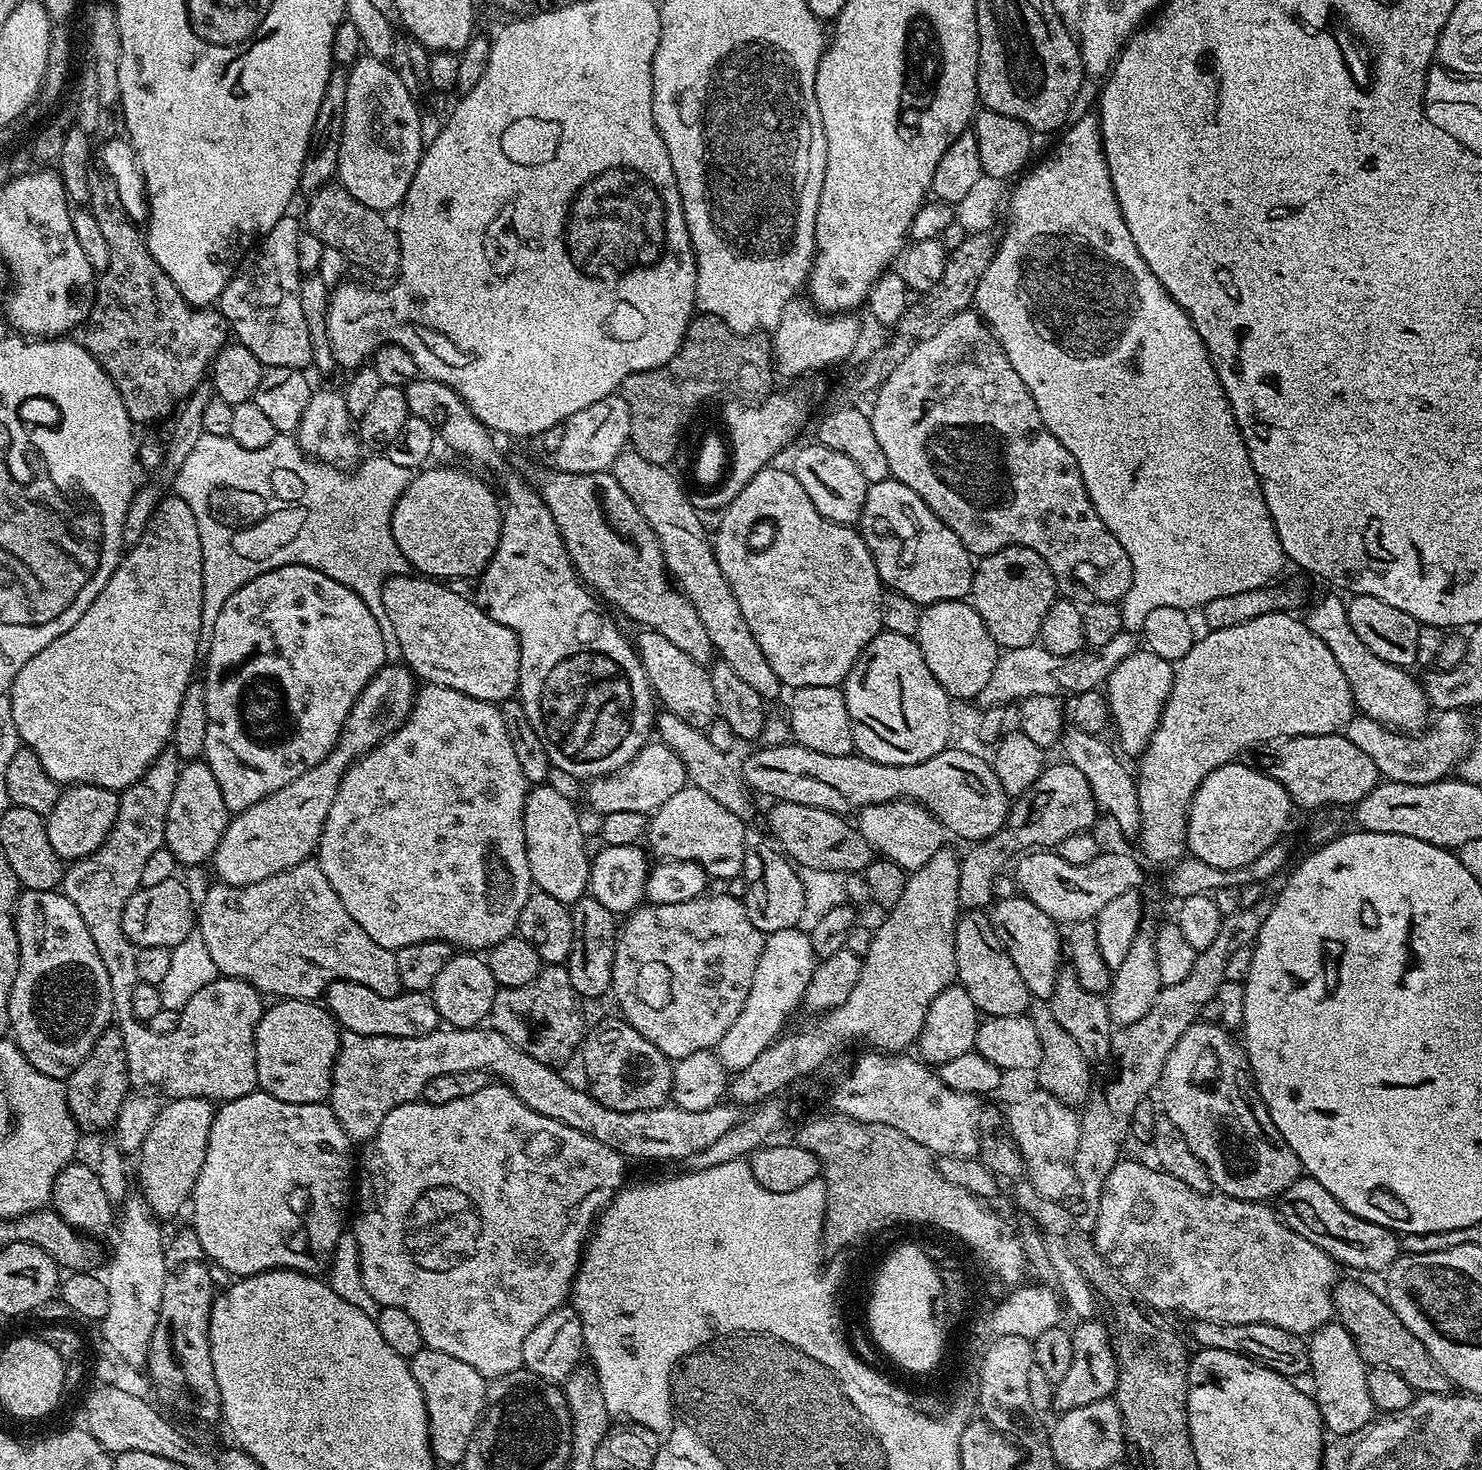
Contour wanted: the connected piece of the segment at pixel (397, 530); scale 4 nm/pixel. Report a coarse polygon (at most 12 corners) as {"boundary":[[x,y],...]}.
{"boundary":[[425,467],[392,512],[398,550],[444,582],[479,577],[502,504],[460,468]]}

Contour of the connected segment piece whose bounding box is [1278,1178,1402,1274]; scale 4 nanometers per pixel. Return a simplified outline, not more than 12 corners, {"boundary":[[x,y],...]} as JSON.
{"boundary":[[1311,1178],[1278,1215],[1337,1265],[1383,1273],[1400,1236],[1350,1214]]}

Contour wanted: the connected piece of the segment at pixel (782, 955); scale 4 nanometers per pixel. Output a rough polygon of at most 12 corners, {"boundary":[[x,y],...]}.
{"boundary":[[808,932],[767,933],[742,1014],[714,1049],[746,1070],[785,1031],[818,963]]}

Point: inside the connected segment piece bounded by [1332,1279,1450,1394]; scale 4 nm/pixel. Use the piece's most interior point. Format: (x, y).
(1382, 1341)

